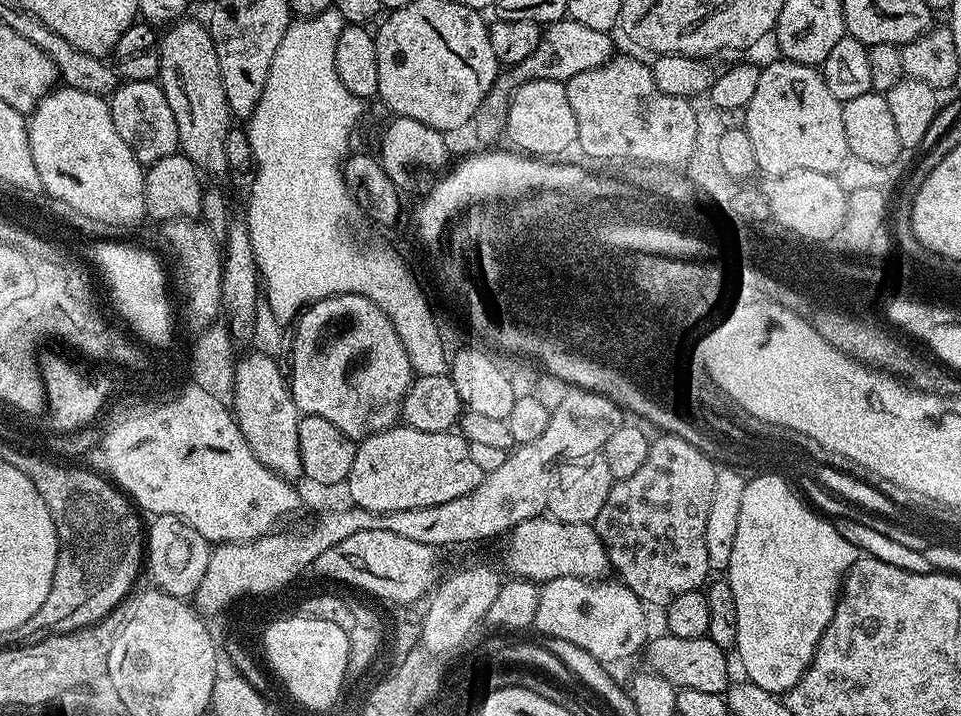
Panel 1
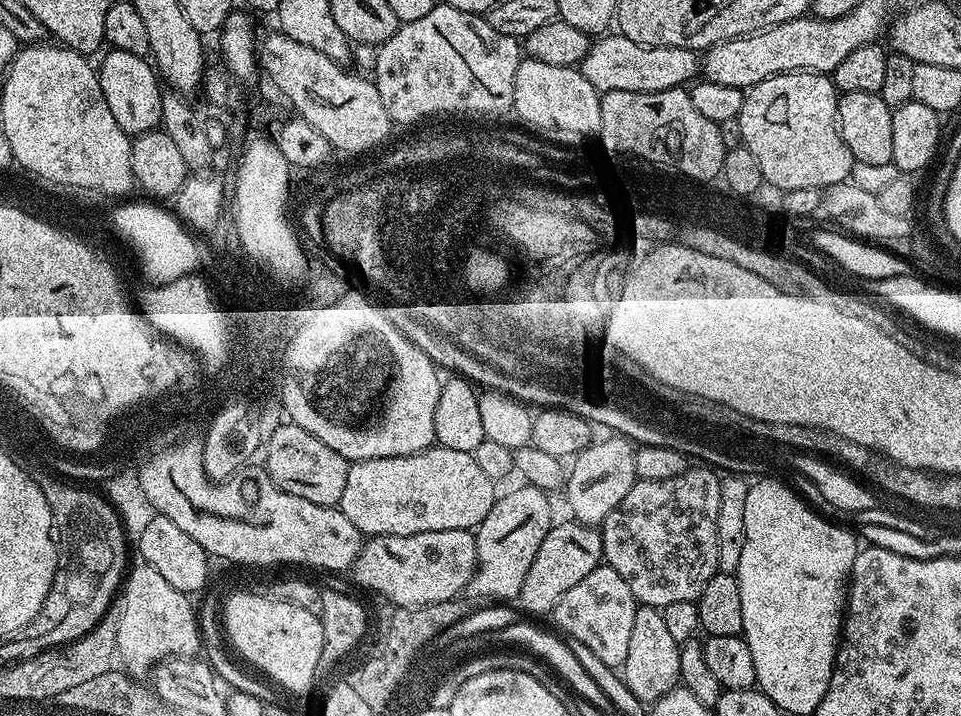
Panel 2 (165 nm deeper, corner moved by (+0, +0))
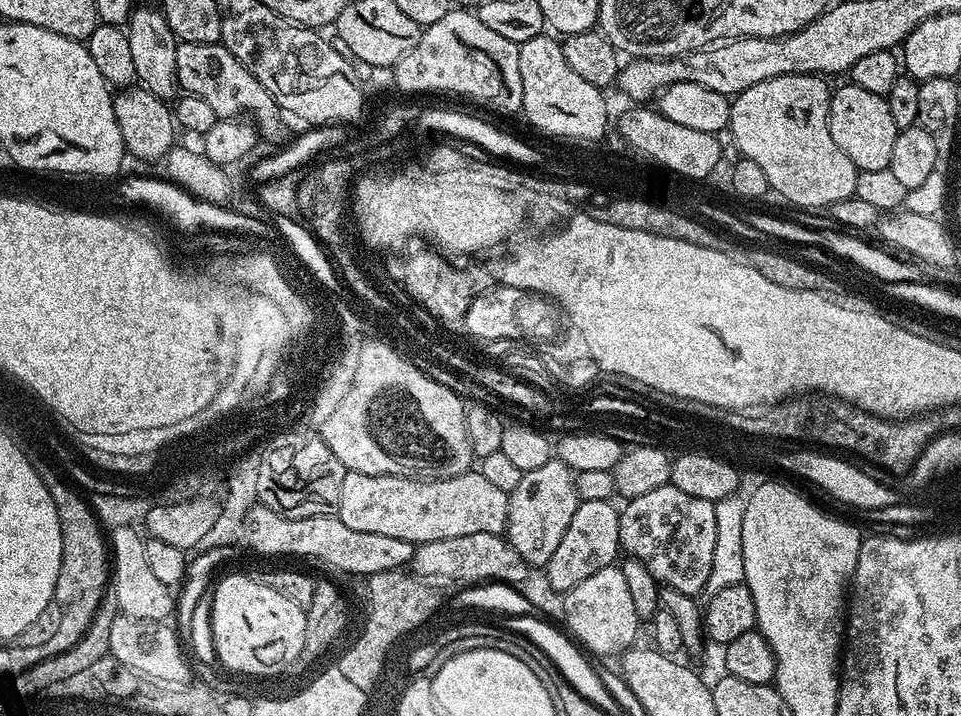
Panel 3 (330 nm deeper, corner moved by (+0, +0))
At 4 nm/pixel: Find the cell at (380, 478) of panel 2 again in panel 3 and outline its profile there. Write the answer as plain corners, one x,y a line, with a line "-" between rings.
469,470
445,480
412,480
408,476
371,476
345,471
335,515
354,530
406,538
411,544
438,542
442,538
466,538
466,534
500,534
508,527
509,493
498,490
478,470

